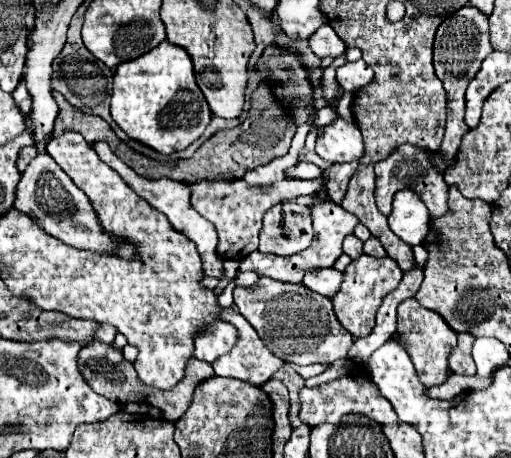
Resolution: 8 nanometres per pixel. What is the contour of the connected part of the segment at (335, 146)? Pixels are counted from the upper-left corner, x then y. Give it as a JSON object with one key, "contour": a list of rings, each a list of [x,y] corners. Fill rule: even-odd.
{"contour":[[[344,93],[338,103],[338,117],[326,125],[324,133],[316,139],[316,153],[328,163],[362,157],[360,129],[356,129],[356,123],[352,121],[352,97],[354,93]]]}

